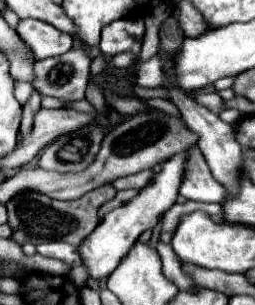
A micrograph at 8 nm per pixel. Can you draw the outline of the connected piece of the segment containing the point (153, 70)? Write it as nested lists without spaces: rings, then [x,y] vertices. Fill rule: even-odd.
[[[153,56],[149,62],[143,62],[135,70],[135,84],[147,88],[161,88],[165,84],[165,74],[161,72],[159,56]]]

